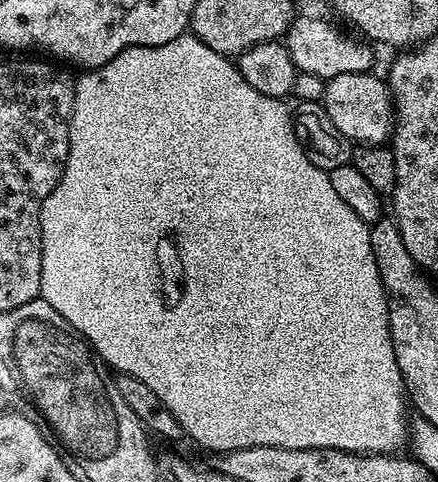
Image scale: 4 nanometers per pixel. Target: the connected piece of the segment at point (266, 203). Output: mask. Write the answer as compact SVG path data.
M185 33L185 34L183 34L183 35L179 35L179 36L178 36L178 38L177 38L177 39L175 39L175 40L174 40L174 41L166 41L166 45L154 45L154 46L153 46L153 47L127 47L127 48L126 48L126 49L125 49L125 50L124 50L124 51L120 51L120 52L119 52L119 53L118 53L118 57L114 57L114 58L113 58L113 59L111 59L111 60L110 60L110 61L106 61L106 65L102 65L102 66L101 66L101 67L93 67L93 68L91 68L91 69L88 69L88 70L85 70L85 71L84 71L84 72L83 72L83 74L81 74L81 75L84 75L84 76L82 76L82 77L81 77L81 79L79 79L79 78L77 78L77 79L76 79L76 80L75 80L75 84L76 84L76 92L75 92L75 93L74 93L74 109L73 109L73 110L72 110L72 116L71 116L71 117L69 117L69 118L68 118L68 160L67 160L67 161L66 161L66 165L65 165L65 166L64 166L64 172L63 172L63 173L62 173L62 177L61 177L61 178L60 178L60 180L59 180L59 181L58 181L58 185L54 185L54 189L53 189L53 190L52 190L52 192L50 192L50 194L49 194L49 195L48 195L48 196L47 196L47 197L46 197L46 201L45 201L45 202L44 202L44 204L43 204L43 205L42 205L42 209L41 209L41 210L40 210L40 232L41 232L41 233L42 233L42 285L41 285L41 286L40 286L40 293L41 293L41 296L42 296L42 297L43 297L43 299L44 299L44 300L45 300L45 301L47 301L47 302L48 302L48 304L49 304L49 305L50 305L50 306L52 306L52 307L53 307L53 308L54 308L54 309L58 309L58 313L59 313L59 314L60 314L60 315L61 315L61 316L62 316L62 317L63 317L63 319L64 319L64 320L66 320L66 321L67 321L67 322L68 322L68 324L70 324L70 326L72 326L72 328L73 328L73 329L75 329L75 330L76 330L76 333L77 333L77 335L79 335L79 336L80 336L80 338L82 338L82 339L85 339L85 341L87 341L87 343L88 343L88 345L89 345L89 347L91 347L91 348L92 348L92 350L93 350L93 352L95 352L95 354L96 354L96 355L97 355L97 356L99 356L99 358L100 358L100 359L101 359L101 360L103 360L103 362L104 362L104 363L105 363L105 364L107 364L107 363L106 363L106 362L108 362L108 363L109 363L109 365L110 365L110 366L112 366L112 367L113 367L113 369L114 369L114 370L113 370L113 372L116 372L116 373L119 373L119 374L121 374L121 375L129 375L129 376L130 376L130 377L138 377L138 381L143 381L143 383L145 383L145 384L146 384L146 386L148 386L148 388L149 388L149 389L151 389L151 391L153 391L153 392L154 392L154 393L155 393L155 394L156 394L156 396L157 396L157 397L159 397L159 399L161 399L161 401L162 401L162 405L166 405L166 409L170 409L170 413L174 413L174 417L178 417L178 425L179 425L179 426L180 426L180 427L181 427L181 428L182 428L182 430L183 430L183 431L184 431L184 433L185 433L185 436L187 436L187 438L188 438L188 439L189 439L189 440L190 440L190 439L191 439L191 438L192 438L192 439L193 439L193 441L194 441L194 442L196 442L196 443L197 443L197 445L198 445L198 446L200 446L200 447L205 447L205 449L206 449L206 450L205 450L205 452L208 452L208 453L223 453L223 452L226 452L226 451L233 451L233 450L234 450L234 449L246 449L246 448L247 448L247 447L253 447L253 446L254 446L254 445L274 445L274 446L275 446L275 447L277 447L277 448L278 448L278 449L342 449L342 450L343 450L343 451L353 451L353 453L355 453L355 455L391 455L391 454L393 454L393 453L396 453L396 452L399 452L399 451L400 451L400 450L401 450L401 448L400 448L400 446L402 446L402 445L403 445L403 443L404 443L404 446L405 446L405 444L407 444L407 443L408 443L408 442L409 442L409 439L410 439L410 419L409 419L409 416L407 416L407 417L406 417L406 416L404 416L404 407L405 407L405 408L406 408L406 392L405 392L405 389L404 389L404 382L403 382L403 381L402 381L402 373L401 373L401 372L400 372L400 370L399 370L399 369L398 369L398 361L397 361L397 360L396 360L396 358L395 358L395 357L394 357L394 341L393 341L393 340L392 340L392 338L391 338L391 337L390 337L390 325L389 325L389 324L388 324L388 298L387 298L387 297L386 297L386 293L385 293L385 292L384 292L384 286L383 286L383 285L382 285L382 277L381 277L381 276L380 276L380 274L379 274L379 273L378 273L378 265L377 265L377 264L376 264L376 262L375 262L375 261L374 261L374 249L370 249L370 233L369 233L369 232L368 232L368 228L369 228L369 224L366 224L366 223L364 223L364 222L363 222L363 221L362 221L362 217L358 217L358 213L354 213L354 209L350 209L350 205L346 205L346 201L342 201L342 197L338 197L338 192L337 192L337 191L336 191L336 190L335 190L335 189L334 189L334 185L330 185L330 177L329 177L329 176L328 176L328 172L326 172L326 171L323 171L323 170L322 170L322 169L318 169L318 165L314 165L314 161L310 161L310 157L306 157L306 153L305 153L305 152L304 152L304 150L303 150L303 149L302 149L302 145L301 145L301 144L300 144L300 142L299 142L299 141L298 141L298 137L297 137L297 136L296 136L296 124L295 124L295 122L294 122L294 115L293 115L293 112L292 112L292 111L291 111L291 110L290 110L290 107L287 107L287 106L288 106L288 105L289 105L289 104L288 104L288 103L287 103L287 102L285 102L285 100L282 100L282 99L275 99L275 98L274 98L274 97L266 97L266 93L258 93L258 89L254 89L254 85L250 85L250 84L248 84L248 83L247 83L247 81L246 81L246 80L245 80L245 79L244 79L244 78L243 78L243 77L242 77L242 73L241 73L241 72L240 72L240 68L239 68L239 66L237 66L237 64L236 64L236 63L235 63L235 62L233 62L233 60L232 60L232 59L231 59L231 58L228 58L228 57L225 57L225 56L222 56L222 55L219 55L219 54L218 54L218 53L214 53L214 49L210 49L210 45L202 45L202 41L198 41L198 37L197 37L197 36L196 36L196 35L194 35L194 34L191 34L191 33Z

